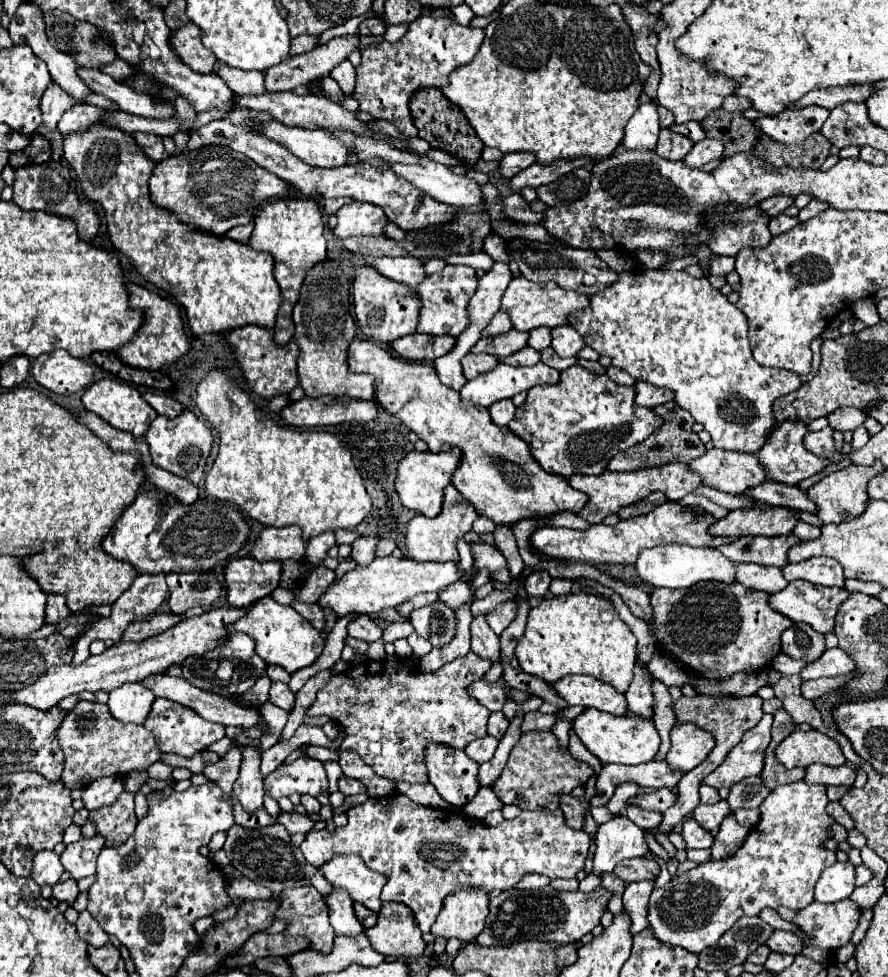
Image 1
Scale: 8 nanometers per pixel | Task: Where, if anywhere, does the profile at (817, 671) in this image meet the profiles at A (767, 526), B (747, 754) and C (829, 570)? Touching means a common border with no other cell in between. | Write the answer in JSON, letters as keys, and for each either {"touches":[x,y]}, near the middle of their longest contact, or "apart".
{"A":"apart","B":"apart","C":"apart"}

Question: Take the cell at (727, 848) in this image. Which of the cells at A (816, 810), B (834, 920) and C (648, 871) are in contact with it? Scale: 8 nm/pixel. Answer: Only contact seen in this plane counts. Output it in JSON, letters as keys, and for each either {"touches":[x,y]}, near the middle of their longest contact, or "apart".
{"A":{"touches":[735,851]},"B":"apart","C":"apart"}

